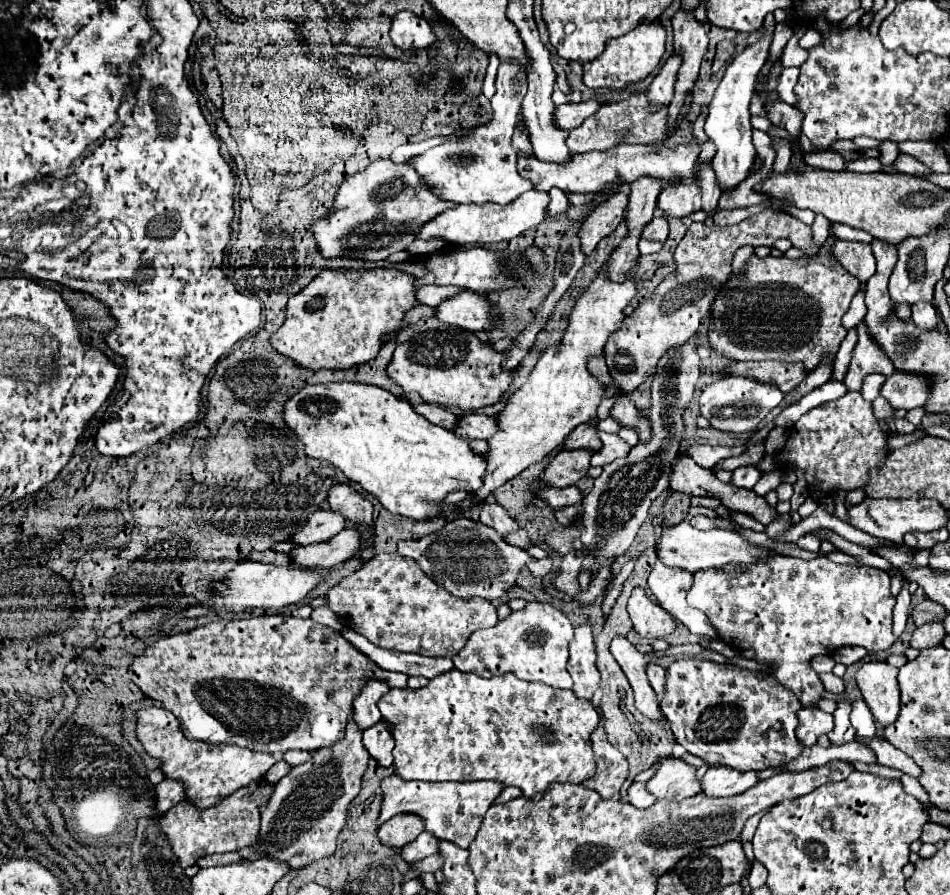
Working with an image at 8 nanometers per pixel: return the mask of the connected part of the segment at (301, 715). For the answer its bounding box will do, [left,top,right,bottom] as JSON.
[132,615,408,757]

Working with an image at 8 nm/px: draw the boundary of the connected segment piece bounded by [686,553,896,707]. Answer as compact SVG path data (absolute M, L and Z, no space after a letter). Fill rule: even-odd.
M774 553L770 559L750 563L750 567L730 563L710 571L696 571L686 599L690 607L706 613L714 631L718 631L720 641L742 651L752 649L758 663L772 665L774 677L784 687L790 687L804 707L816 707L824 693L824 685L818 673L810 667L810 659L818 655L832 655L836 649L846 645L862 645L868 651L882 651L896 641L892 635L892 609L896 599L890 595L890 577L884 571L862 563L836 565L824 555L806 561Z

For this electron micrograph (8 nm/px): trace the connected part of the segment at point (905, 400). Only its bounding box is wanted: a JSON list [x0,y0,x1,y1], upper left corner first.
[880,371,930,409]

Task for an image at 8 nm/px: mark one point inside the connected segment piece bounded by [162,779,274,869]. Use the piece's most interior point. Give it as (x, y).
(234, 824)

